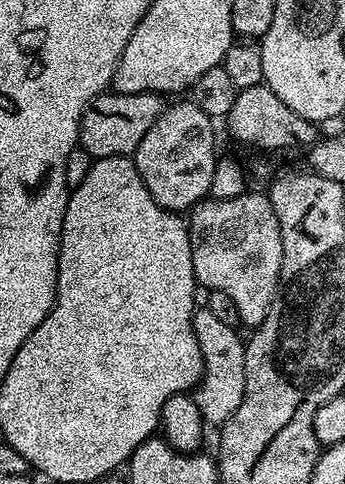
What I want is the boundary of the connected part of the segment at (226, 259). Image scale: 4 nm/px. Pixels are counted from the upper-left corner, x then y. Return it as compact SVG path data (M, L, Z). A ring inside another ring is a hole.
M247 190L239 194L239 198L214 200L206 198L194 206L188 213L187 227L191 242L191 262L193 276L198 284L212 288L214 292L227 294L231 302L235 302L238 321L246 324L249 330L257 329L267 318L267 310L277 297L281 263L283 262L283 242L279 230L279 218L275 218L273 203L264 191Z

